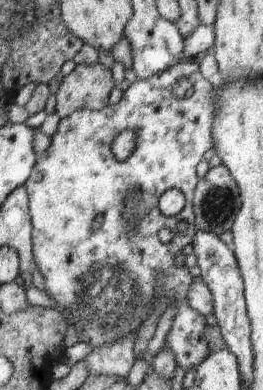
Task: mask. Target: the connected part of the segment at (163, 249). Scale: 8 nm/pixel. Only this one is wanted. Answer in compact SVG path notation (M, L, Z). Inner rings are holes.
M181 60L176 62L170 69L164 70L162 73L154 74L146 79L137 79L127 88L127 90L123 91L121 100L114 105L107 105L102 110L98 111L90 111L87 109L81 109L71 114L68 114L66 117L63 117L57 127L56 132L52 137L50 137L51 142L49 148L38 155L36 163L33 165L31 169L31 174L29 178L24 182L27 194L28 194L28 205L30 210L31 224L32 224L32 253L34 256L34 261L41 271L41 274L45 278L45 288L47 294L57 302L57 304L61 305L61 312L63 312L62 307L69 308L69 310L75 312L73 315L75 319L70 321L70 323L75 323L75 326L78 326L78 331L82 332L82 341L88 342L93 348L97 348L99 345L113 342L115 339L119 337L124 337L129 333L133 333L136 335L136 332L139 330L141 324L149 317L150 314L150 304L156 300L154 297L155 289L159 290L158 292L161 295L164 295L170 300L171 304L175 305L177 308L177 314L173 320L173 324L171 329L169 330L165 345L167 345L172 353L175 355L176 363L183 368L186 372L189 370L195 370L196 366L209 354L211 354L211 350L207 346L208 343L205 341L205 330L207 329L205 317L202 314L199 314L194 308L189 306L187 302L187 293L189 287L192 283L192 277L189 273L189 270L186 266L179 267L175 266L173 263L173 259L177 254L181 254L182 248L187 246L187 244L191 243L193 240L193 235L195 231L198 229L195 224L194 212L192 209L193 203L192 198L195 192L195 187L197 186L199 178L197 177L197 173L195 167L199 162L203 161L203 153L207 152L210 148L214 146L214 140L211 136L211 125L213 122L213 117L216 109L216 95L214 94L214 88L211 85L209 79L206 79L201 75L199 71L199 63L198 62L189 62L187 60ZM181 78L187 78L193 85L194 92L193 95L189 98L179 99L177 96L173 95L173 86L175 86L175 82L179 82ZM124 130L136 130L136 141L134 146L134 151L131 153L131 156L124 161L118 161L115 158L115 155L112 151L112 142L114 138L117 138ZM169 188L178 188L185 195L186 203L185 208L176 214L175 216L168 217L165 216L157 206L159 202L159 197L165 192L169 190ZM135 189L142 192L142 198L138 203L138 206L131 211L126 208L124 204L124 198L127 193L132 193ZM180 222L186 222L188 225L188 230L186 233L178 233L177 225ZM161 228L169 228L174 234L173 238L166 244L162 244L157 237L159 234L159 230Z

